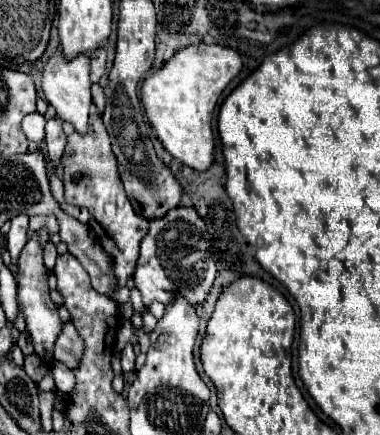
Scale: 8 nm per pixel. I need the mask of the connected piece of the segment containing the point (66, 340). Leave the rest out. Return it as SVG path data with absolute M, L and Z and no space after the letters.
M63 324L61 334L57 336L57 342L53 346L53 358L63 362L69 368L75 368L77 360L81 358L81 342L79 342L79 334L75 330L73 324Z

